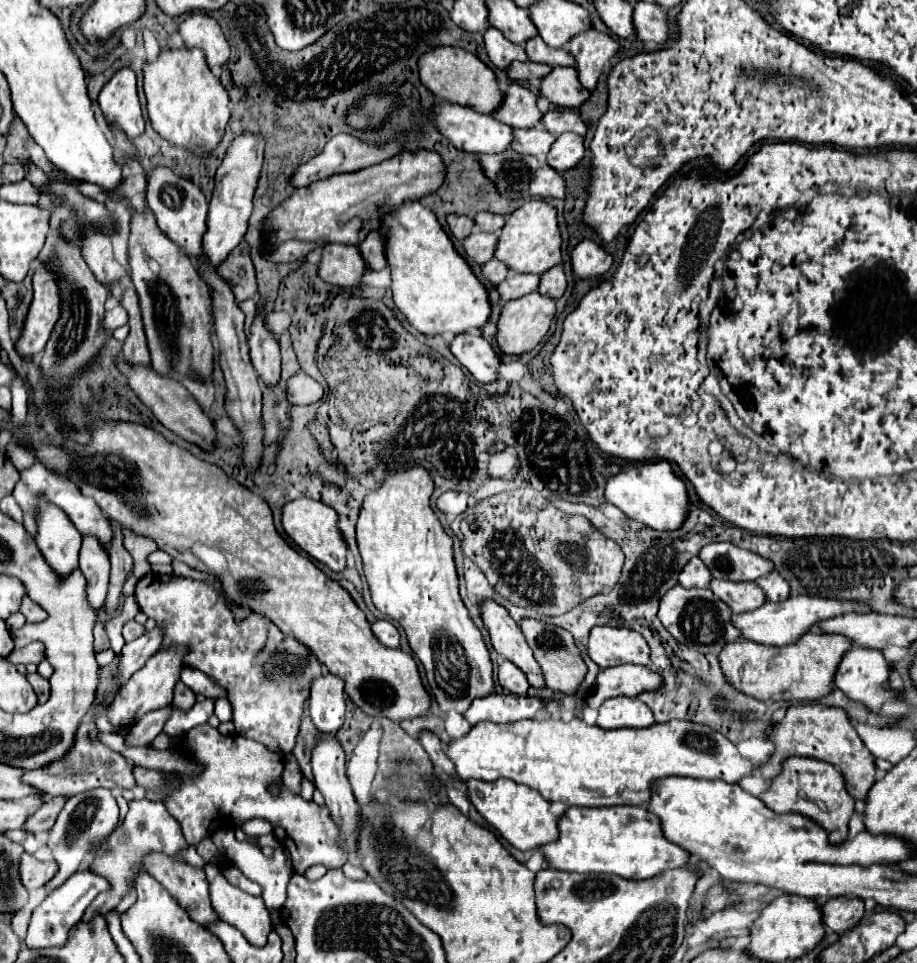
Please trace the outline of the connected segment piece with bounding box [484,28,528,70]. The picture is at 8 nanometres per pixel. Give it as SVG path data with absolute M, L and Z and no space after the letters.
M488 28L486 30L484 44L486 44L486 52L488 52L490 62L496 64L502 70L506 70L510 66L510 62L514 62L514 60L520 60L520 62L526 62L528 60L528 56L524 54L524 48L520 44L508 42L494 28Z

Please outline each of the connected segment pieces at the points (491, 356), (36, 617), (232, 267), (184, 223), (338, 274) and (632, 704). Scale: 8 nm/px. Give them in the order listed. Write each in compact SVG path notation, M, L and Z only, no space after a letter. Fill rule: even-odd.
M470 332L456 334L448 346L450 352L456 356L456 360L462 366L466 366L468 372L478 382L496 380L494 368L498 366L498 356L480 334L470 334Z
M24 596L24 598L22 598L20 612L26 616L26 620L28 620L28 622L40 622L44 621L48 617L47 612L40 608L36 602L32 602L28 596Z
M242 242L236 250L232 250L228 262L224 262L224 266L220 266L218 272L222 280L232 284L232 292L238 304L256 296L258 284L256 284L254 264L250 260L250 248L246 242Z
M156 166L148 174L146 202L148 202L148 208L154 212L154 218L160 226L160 230L172 242L176 242L180 248L184 248L190 258L192 258L192 254L200 254L200 238L202 238L204 226L206 226L208 202L196 184L192 184L190 180L178 180L176 182L176 174L170 168Z
M326 244L322 250L322 258L318 264L318 276L342 288L352 288L360 284L366 272L364 260L360 258L360 250L356 246L346 244Z
M610 698L598 710L600 728L648 728L654 724L652 710L638 698Z

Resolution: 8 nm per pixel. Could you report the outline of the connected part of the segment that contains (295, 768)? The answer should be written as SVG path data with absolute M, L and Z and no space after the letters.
M290 754L284 760L284 772L282 772L282 784L292 792L300 794L300 784L302 784L302 770L296 762L296 756Z

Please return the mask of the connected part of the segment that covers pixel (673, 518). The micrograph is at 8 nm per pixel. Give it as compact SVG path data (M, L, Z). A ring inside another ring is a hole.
M666 460L628 466L618 474L608 476L604 496L610 504L620 508L630 520L638 520L654 530L676 530L676 526L684 524L684 518L688 514L686 486L680 478L674 476Z

